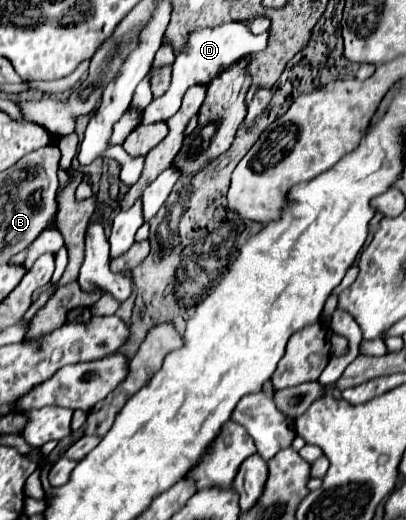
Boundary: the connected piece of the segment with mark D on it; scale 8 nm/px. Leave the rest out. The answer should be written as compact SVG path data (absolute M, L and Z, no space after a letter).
M239 22L225 23L218 27L212 27L212 29L206 27L206 29L192 31L186 47L180 53L176 53L176 61L174 61L174 69L172 69L172 83L170 83L168 91L160 99L154 99L144 109L144 123L156 123L156 121L170 119L180 109L180 101L192 85L210 83L220 71L228 68L232 63L236 63L244 55L256 53L266 48L268 38L269 31L260 35L252 35Z

